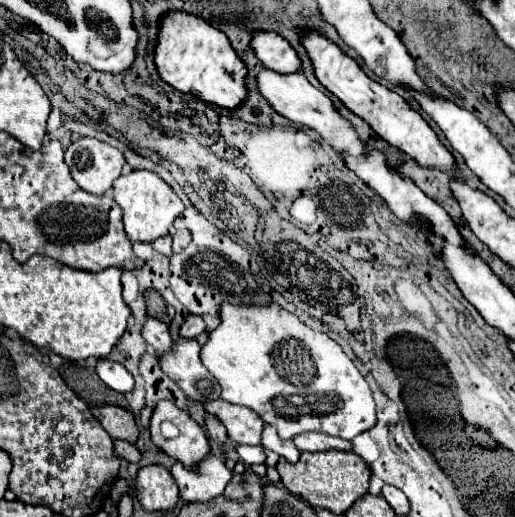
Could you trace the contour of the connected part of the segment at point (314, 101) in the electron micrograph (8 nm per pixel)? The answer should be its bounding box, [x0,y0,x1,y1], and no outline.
[255,67,369,155]

